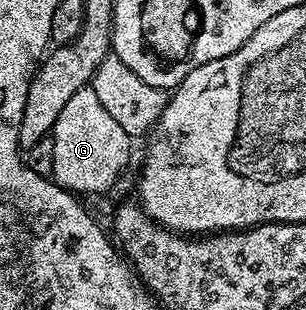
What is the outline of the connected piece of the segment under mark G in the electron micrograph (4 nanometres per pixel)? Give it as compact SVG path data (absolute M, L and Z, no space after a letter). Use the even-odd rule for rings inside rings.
M91 85L80 88L60 108L52 137L52 180L75 196L104 193L114 182L114 169L130 158L132 137L100 104Z

